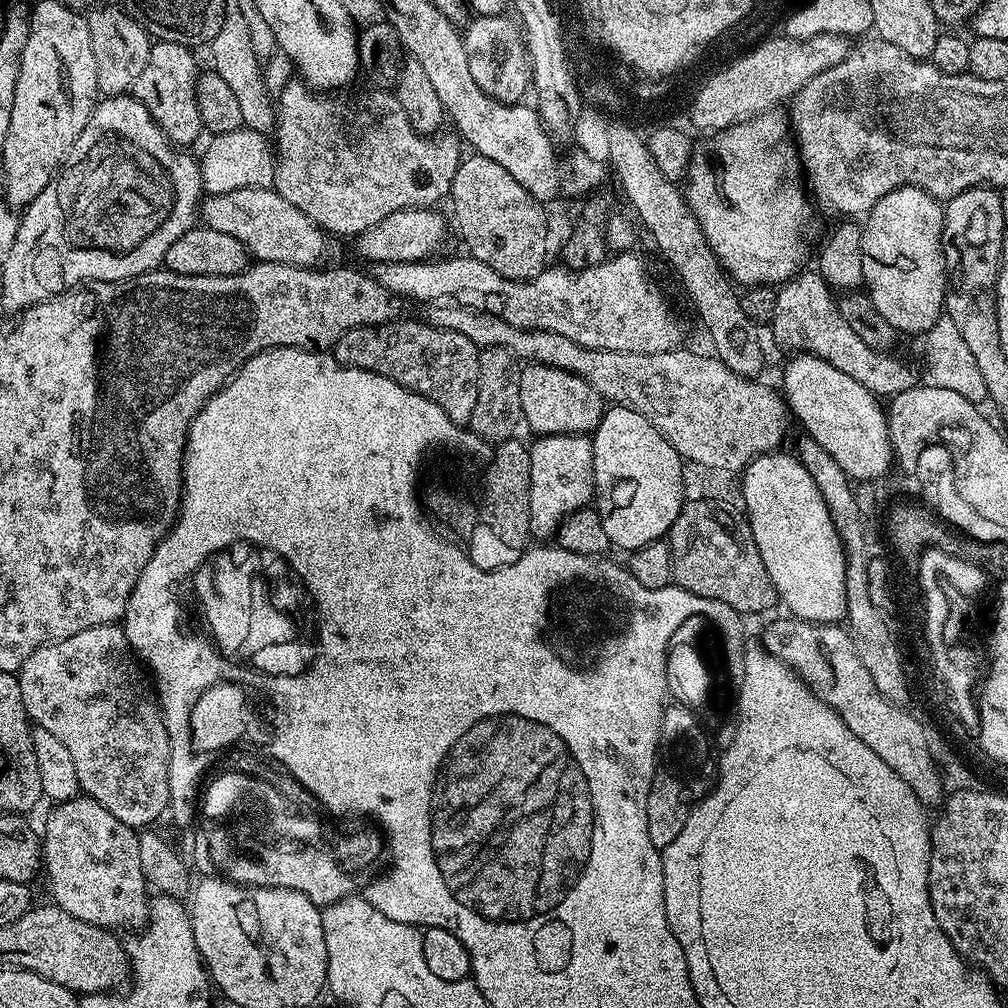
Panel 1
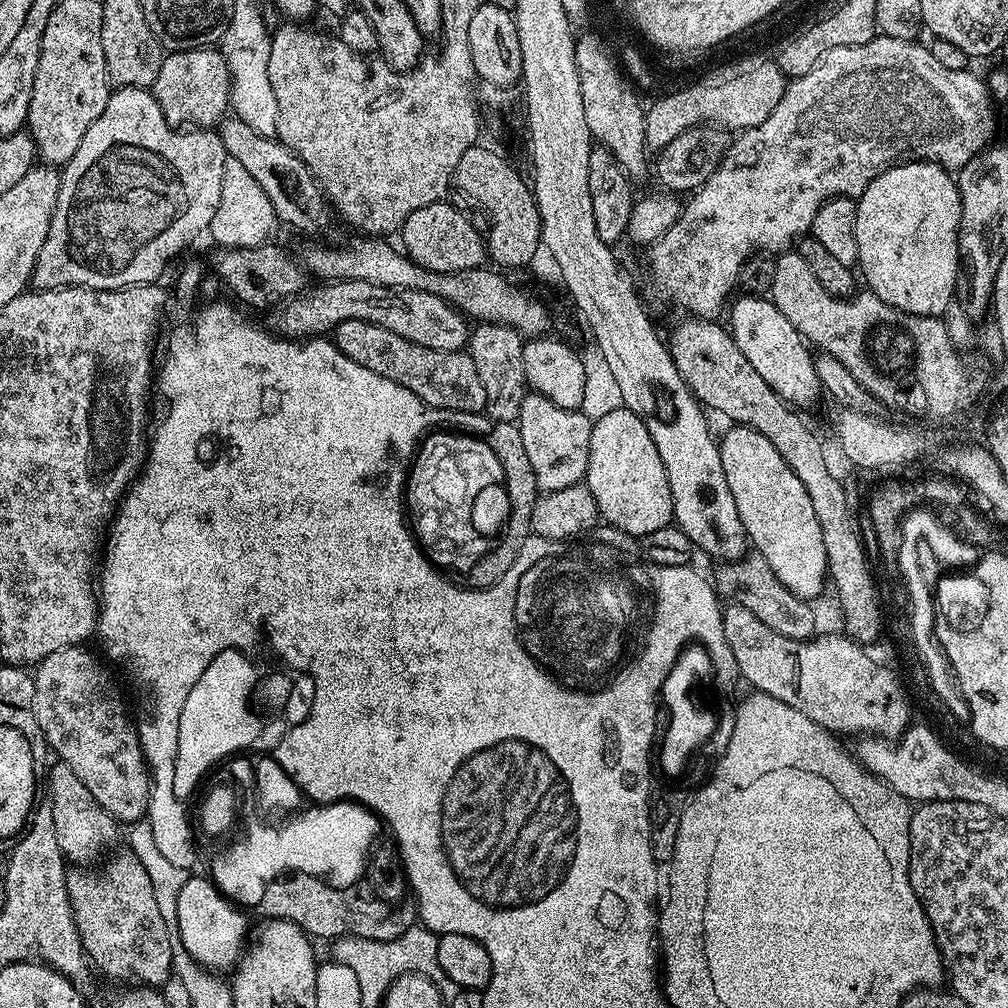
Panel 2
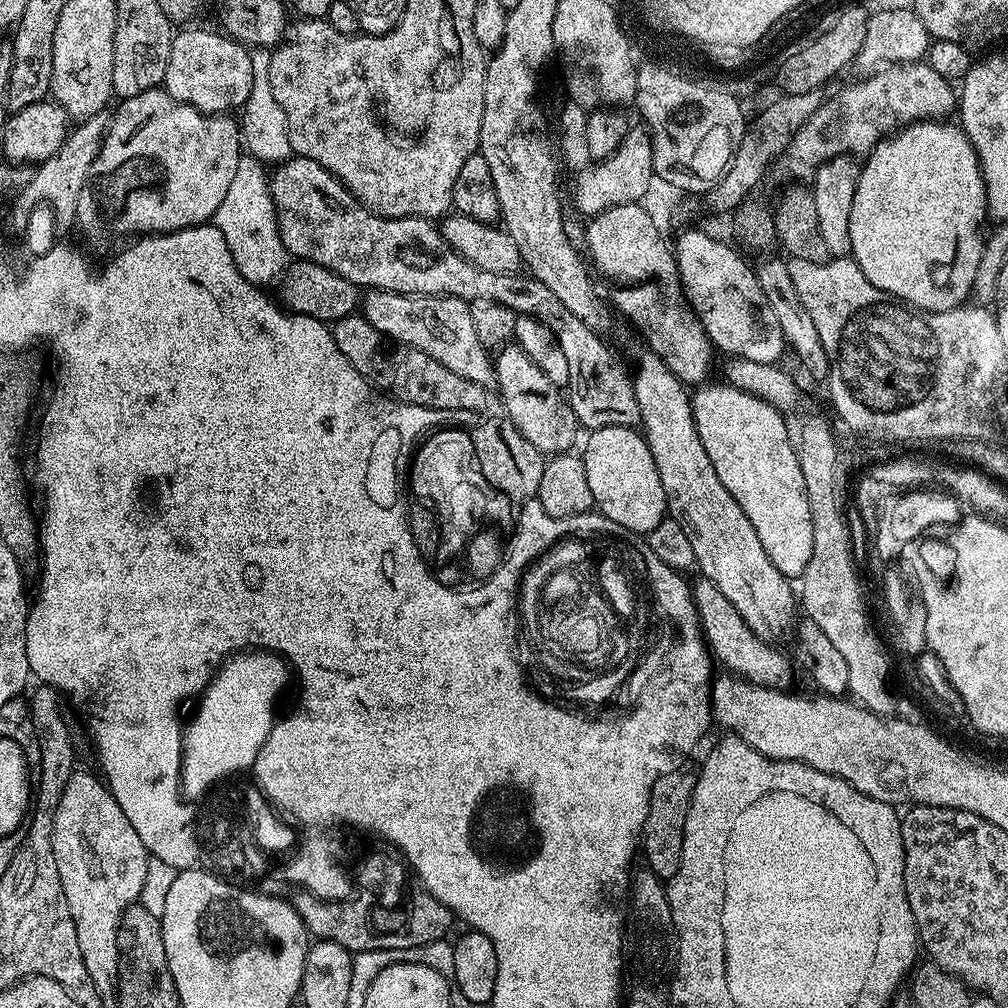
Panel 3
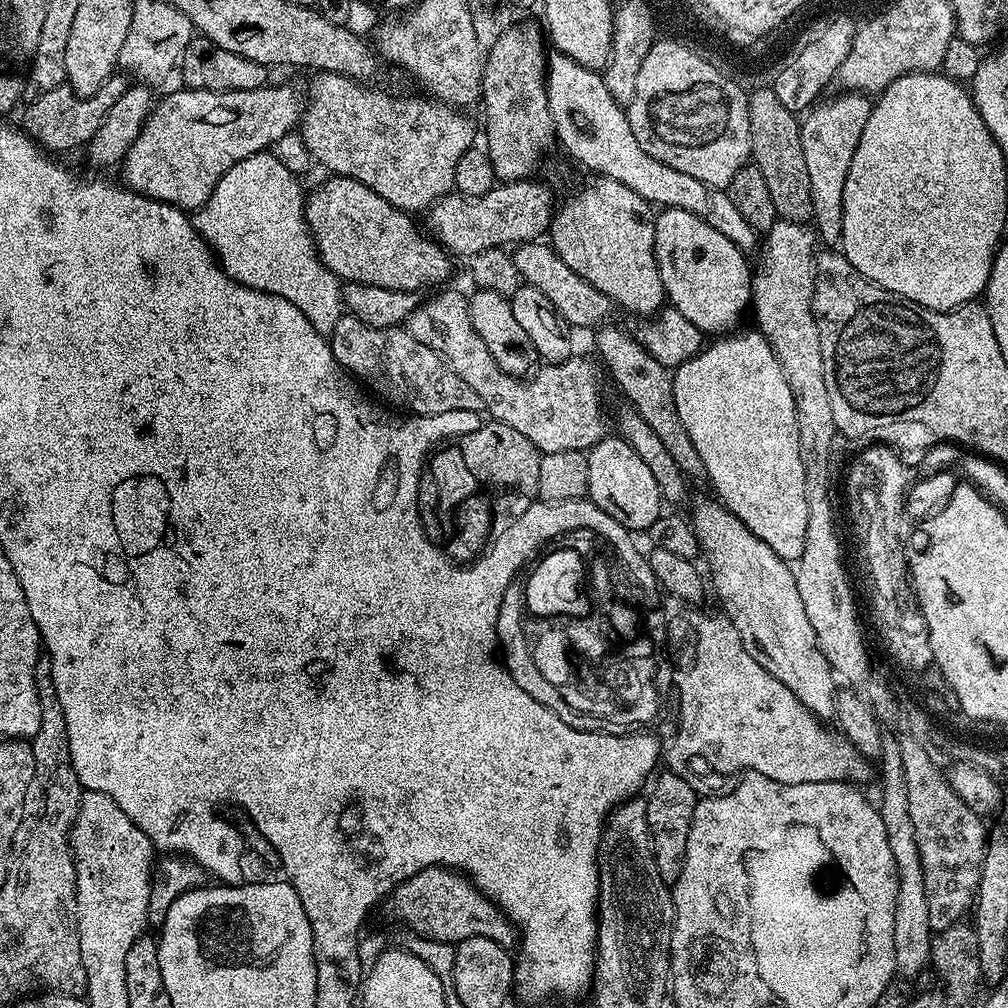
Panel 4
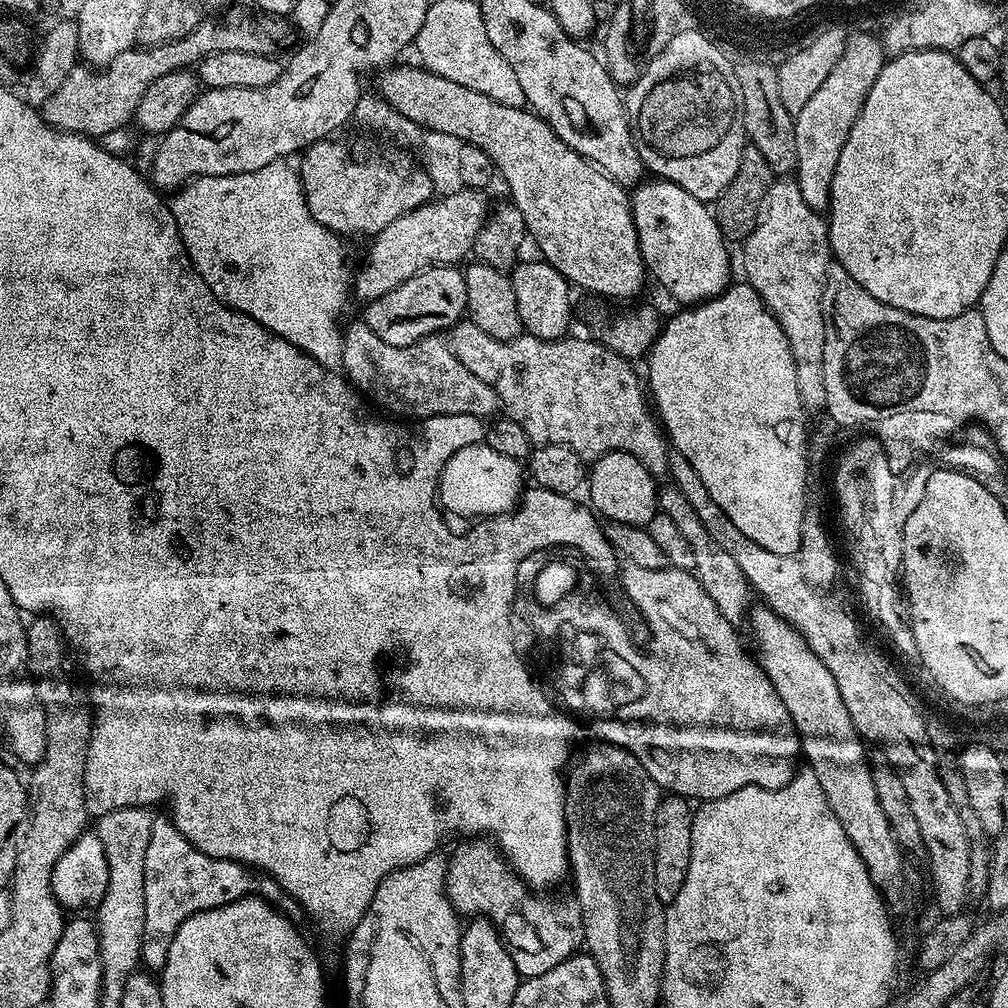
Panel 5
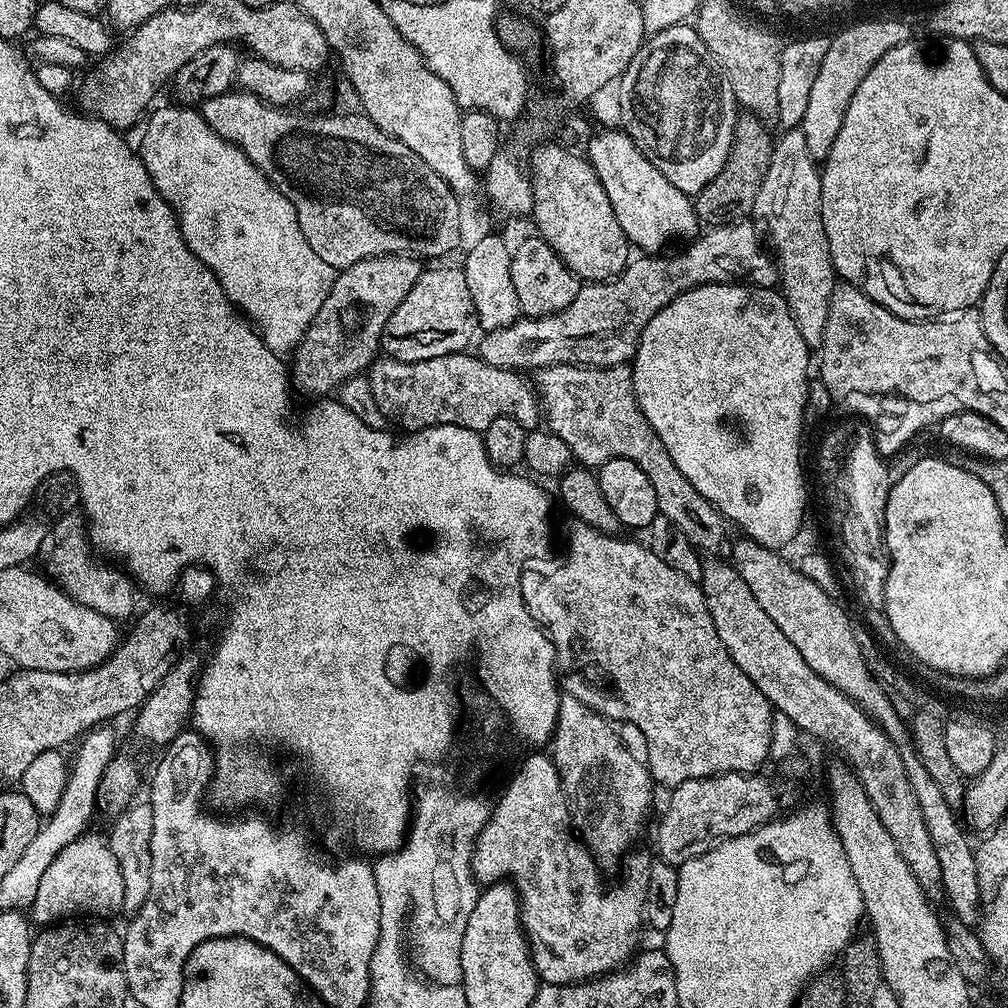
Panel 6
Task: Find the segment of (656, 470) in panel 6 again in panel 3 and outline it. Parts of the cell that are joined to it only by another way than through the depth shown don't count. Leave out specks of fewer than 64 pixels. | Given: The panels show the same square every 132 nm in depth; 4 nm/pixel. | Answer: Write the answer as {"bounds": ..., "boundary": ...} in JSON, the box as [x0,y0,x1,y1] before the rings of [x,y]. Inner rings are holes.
{"bounds":[362,288,496,389],"boundary":[[[374,288],[363,293],[362,315],[364,319],[370,322],[370,326],[374,326],[374,330],[378,330],[380,332],[381,337],[387,338],[389,341],[397,344],[408,344],[411,348],[422,350],[422,354],[430,354],[430,358],[434,358],[438,362],[442,362],[442,366],[446,366],[450,370],[454,370],[454,374],[462,374],[462,378],[470,378],[470,382],[478,382],[484,388],[491,389],[496,382],[496,369],[493,361],[490,359],[489,349],[485,348],[484,343],[478,338],[478,330],[474,330],[474,318],[470,318],[468,305],[469,301],[459,300],[453,296],[407,296],[401,292],[387,292],[381,288]]]}

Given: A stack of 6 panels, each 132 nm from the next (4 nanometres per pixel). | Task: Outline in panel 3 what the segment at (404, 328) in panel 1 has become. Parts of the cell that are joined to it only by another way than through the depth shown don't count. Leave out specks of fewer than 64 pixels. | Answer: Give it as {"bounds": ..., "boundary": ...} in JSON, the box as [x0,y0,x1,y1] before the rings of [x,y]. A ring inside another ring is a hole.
{"bounds":[331,314,489,413],"boundary":[[[353,314],[335,321],[331,325],[332,337],[342,350],[342,354],[368,379],[369,385],[375,386],[381,393],[400,401],[401,404],[426,406],[438,410],[470,410],[483,413],[488,404],[489,389],[478,382],[470,382],[470,378],[462,378],[462,374],[454,374],[442,362],[430,358],[430,354],[422,354],[422,350],[411,348],[408,344],[389,343],[389,348],[380,348],[382,337],[363,315]]]}

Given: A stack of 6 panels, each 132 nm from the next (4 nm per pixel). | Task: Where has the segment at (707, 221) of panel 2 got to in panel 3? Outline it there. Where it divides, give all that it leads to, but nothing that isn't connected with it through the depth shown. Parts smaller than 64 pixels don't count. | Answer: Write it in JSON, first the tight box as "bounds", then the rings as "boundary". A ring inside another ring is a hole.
{"bounds":[786,62,958,178],"boundary":[[[917,62],[915,64],[889,64],[881,67],[879,70],[871,74],[865,75],[860,79],[864,80],[856,80],[853,82],[853,84],[846,85],[841,92],[834,93],[832,100],[825,99],[823,103],[821,103],[820,108],[818,110],[814,110],[814,114],[810,114],[808,119],[804,121],[804,125],[802,125],[802,127],[799,128],[794,135],[792,135],[792,140],[786,149],[786,157],[788,156],[788,168],[793,172],[794,175],[805,176],[805,178],[811,177],[813,173],[815,173],[816,169],[823,166],[824,163],[835,156],[847,156],[851,154],[856,158],[863,157],[865,154],[871,152],[872,149],[880,143],[882,138],[887,138],[893,135],[893,133],[895,133],[897,130],[903,128],[904,125],[913,123],[917,120],[943,121],[945,118],[951,117],[948,115],[950,115],[951,112],[953,115],[958,108],[958,96],[954,91],[953,85],[946,78],[942,78],[942,74],[937,74],[935,70],[930,70],[930,66],[926,62]]]}

